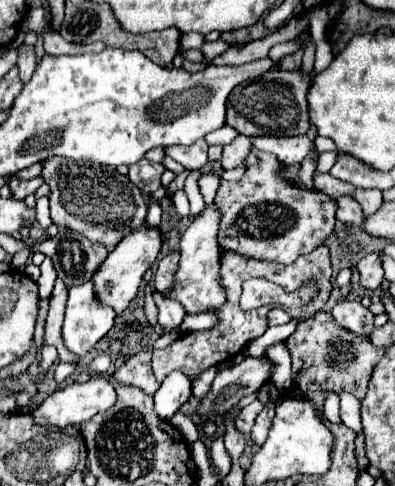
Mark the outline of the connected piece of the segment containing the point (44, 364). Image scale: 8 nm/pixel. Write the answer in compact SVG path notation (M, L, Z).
M44 345L41 351L41 372L39 372L39 374L46 376L50 367L57 359L57 349L51 345Z

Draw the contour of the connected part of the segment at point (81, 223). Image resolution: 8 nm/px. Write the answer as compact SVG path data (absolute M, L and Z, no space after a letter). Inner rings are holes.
M55 156L43 162L43 180L51 186L53 224L81 232L93 244L115 248L123 236L139 230L145 222L147 208L141 192L111 166Z

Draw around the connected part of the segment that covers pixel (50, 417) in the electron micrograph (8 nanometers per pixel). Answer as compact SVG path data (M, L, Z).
M91 378L87 382L73 382L47 396L35 410L33 418L37 424L53 424L57 428L65 428L67 424L79 426L91 416L109 410L113 404L115 404L115 388L105 378Z

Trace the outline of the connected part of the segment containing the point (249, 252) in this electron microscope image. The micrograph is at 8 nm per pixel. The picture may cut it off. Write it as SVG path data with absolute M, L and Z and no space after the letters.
M257 152L257 158L259 162L249 166L239 182L221 180L215 198L223 210L219 246L243 256L291 264L299 256L325 244L335 228L337 204L331 196L319 190L303 190L295 182L285 180L281 176L283 164L277 160L277 156Z

